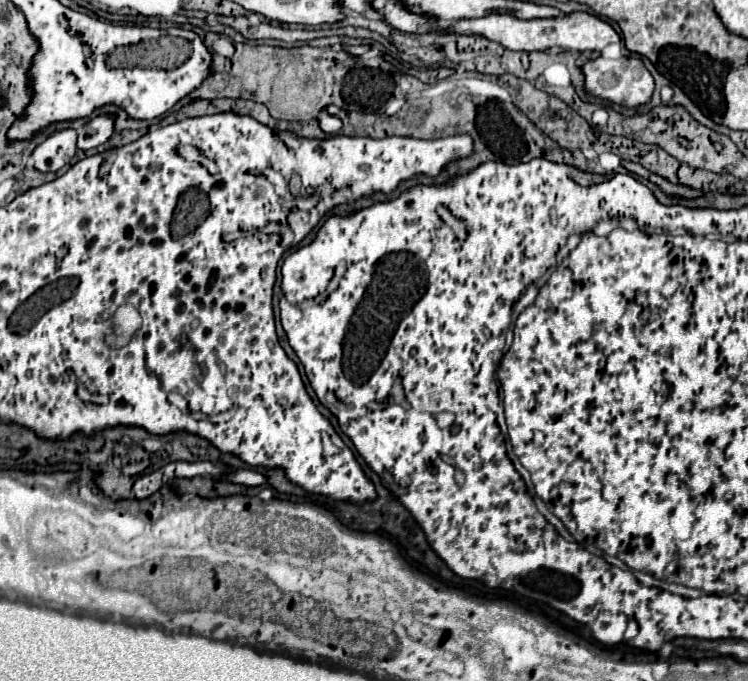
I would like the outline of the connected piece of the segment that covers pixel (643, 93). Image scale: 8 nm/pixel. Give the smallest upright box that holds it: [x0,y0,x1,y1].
[583,58,655,108]

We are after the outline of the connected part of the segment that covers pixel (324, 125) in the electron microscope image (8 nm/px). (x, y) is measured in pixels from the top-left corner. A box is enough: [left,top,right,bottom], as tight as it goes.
[317,110,341,134]

